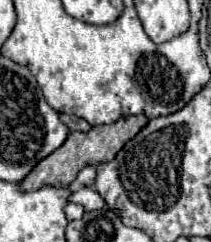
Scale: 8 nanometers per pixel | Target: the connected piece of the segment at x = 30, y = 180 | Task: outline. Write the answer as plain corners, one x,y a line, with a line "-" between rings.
131,115
131,117
121,117
119,121
111,123
111,125
99,125
93,127
89,133
69,133
67,141
53,151
49,157
41,159
41,163
37,163
37,167
33,167
33,171
29,171
29,175
19,183
21,191
37,191
41,187
67,187
69,183
75,181
77,173
87,167
87,165
99,165
99,163
107,163
111,161
119,149
133,139
143,127
147,125
147,117
145,115

